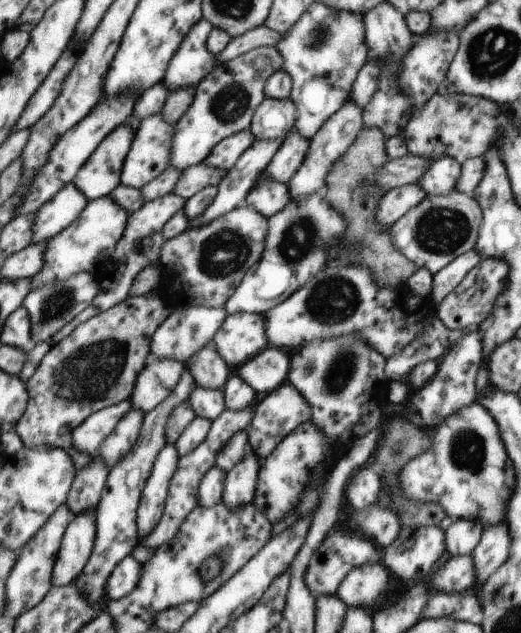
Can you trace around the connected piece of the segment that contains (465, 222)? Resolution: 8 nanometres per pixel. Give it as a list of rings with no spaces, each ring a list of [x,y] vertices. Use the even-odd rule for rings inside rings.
[[[461,192],[446,196],[427,195],[419,205],[393,223],[390,236],[395,249],[418,268],[427,268],[434,276],[453,259],[474,249],[481,224],[482,209],[473,195]]]

